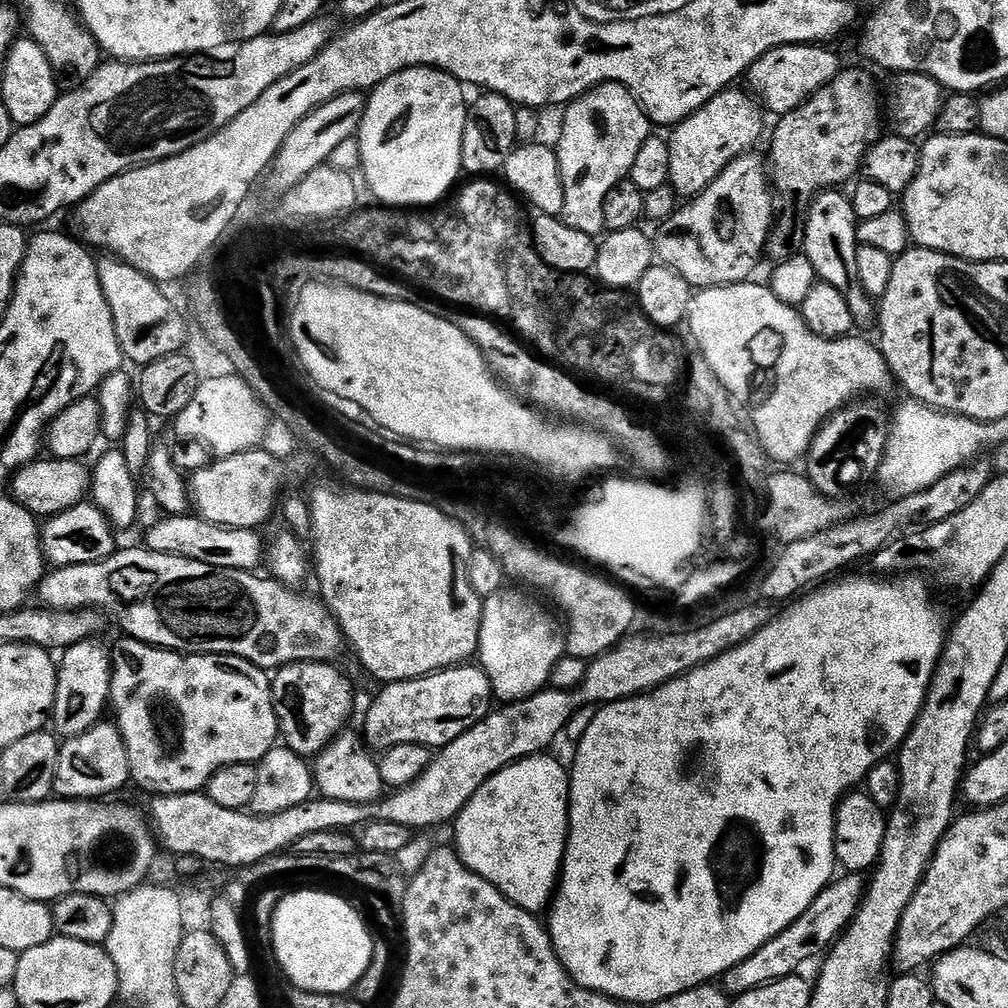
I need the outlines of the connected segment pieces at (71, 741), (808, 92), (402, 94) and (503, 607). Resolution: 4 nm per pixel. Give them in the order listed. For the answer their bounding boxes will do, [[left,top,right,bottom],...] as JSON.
[[54,722,132,800],[746,44,841,118],[358,68,469,210],[478,590,566,702]]

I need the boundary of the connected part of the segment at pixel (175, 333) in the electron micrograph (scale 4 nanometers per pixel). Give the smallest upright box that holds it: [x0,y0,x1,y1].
[96,258,188,366]

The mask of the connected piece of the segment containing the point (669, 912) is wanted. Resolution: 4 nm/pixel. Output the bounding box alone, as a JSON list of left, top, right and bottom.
[546,576,946,1006]

